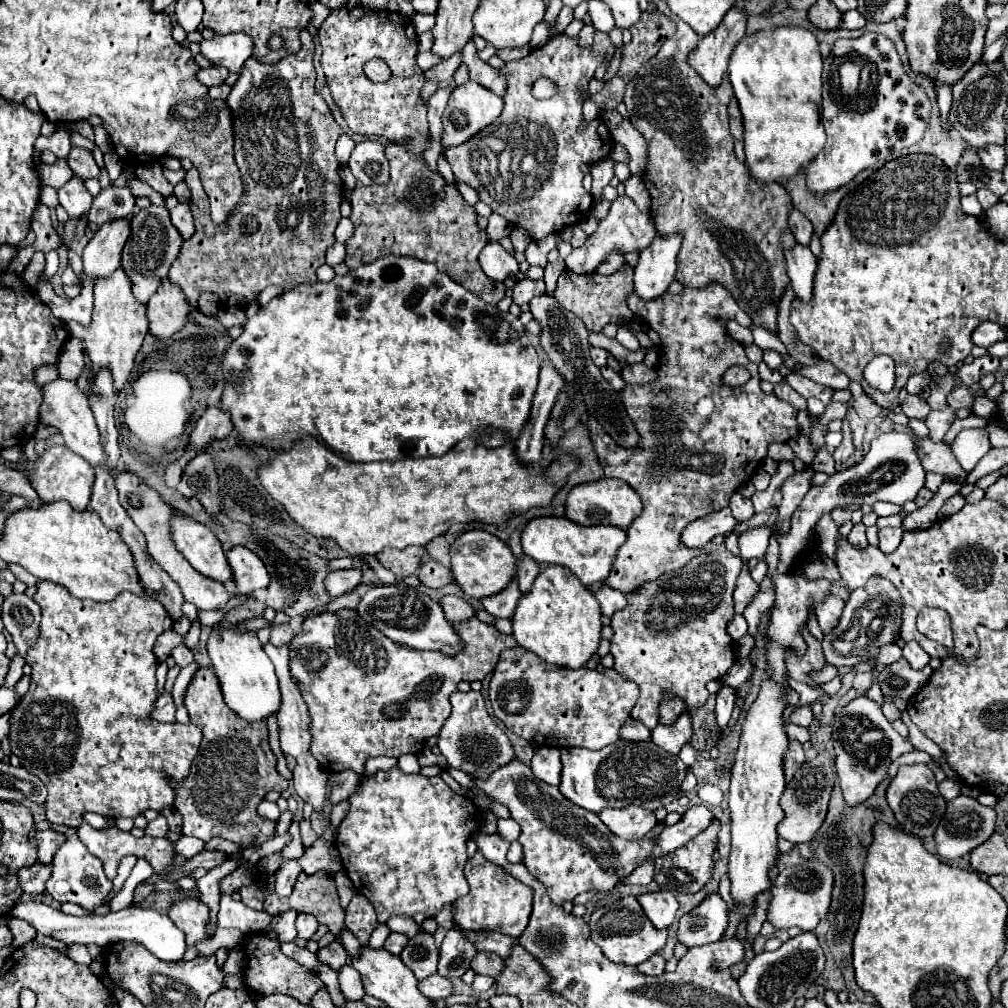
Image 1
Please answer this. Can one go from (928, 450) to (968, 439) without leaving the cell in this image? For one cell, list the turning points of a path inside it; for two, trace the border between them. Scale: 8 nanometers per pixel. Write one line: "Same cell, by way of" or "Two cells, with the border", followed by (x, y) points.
Two cells, with the border (950, 445), (952, 453), (955, 455), (955, 458), (959, 461), (961, 468), (965, 471), (965, 474), (967, 476)

